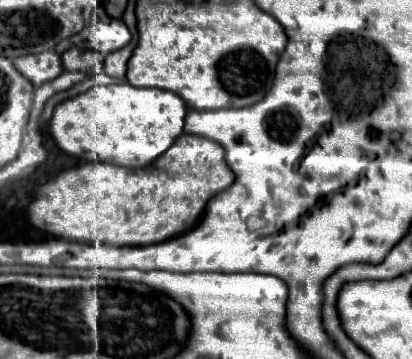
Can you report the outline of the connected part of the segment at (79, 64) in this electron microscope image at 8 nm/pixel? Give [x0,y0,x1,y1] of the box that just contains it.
[62,47,104,73]

